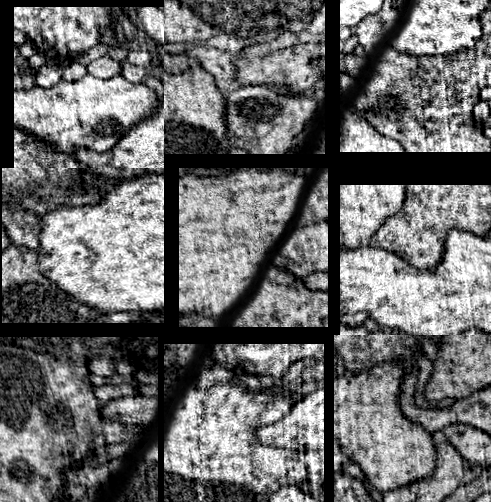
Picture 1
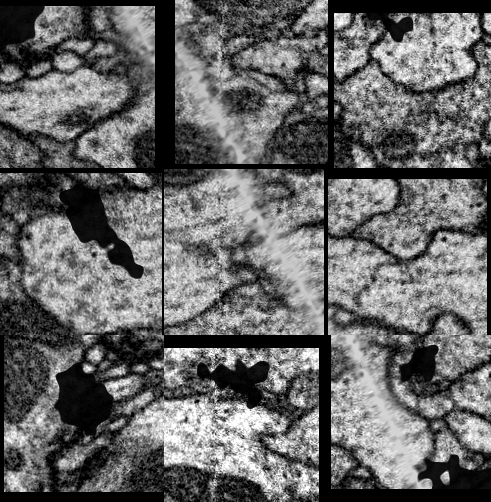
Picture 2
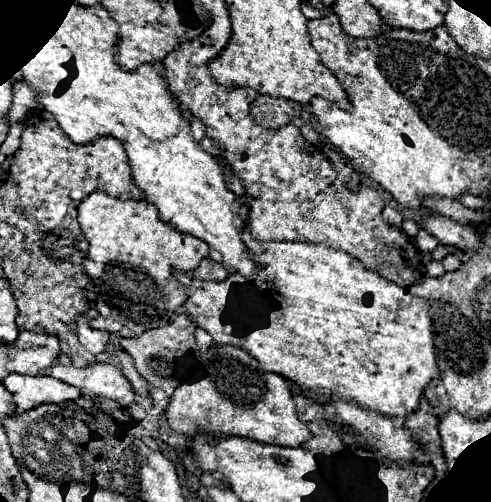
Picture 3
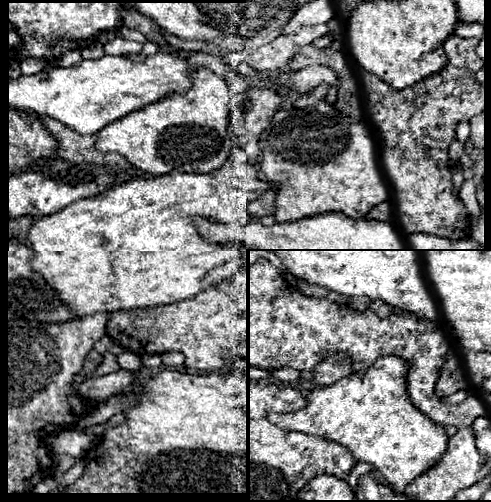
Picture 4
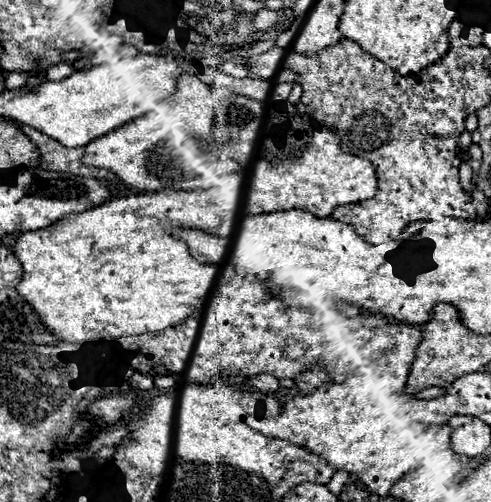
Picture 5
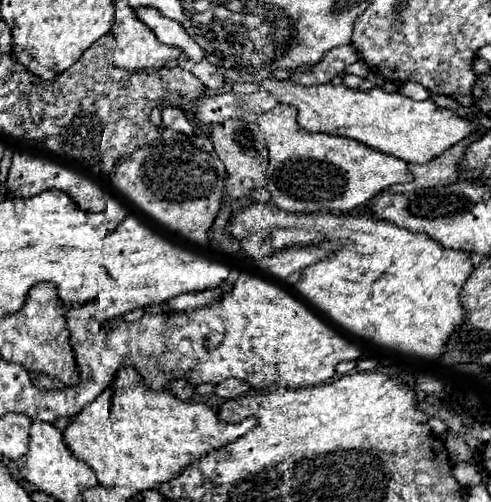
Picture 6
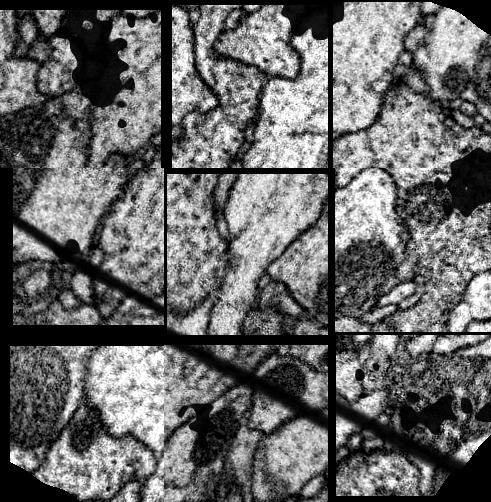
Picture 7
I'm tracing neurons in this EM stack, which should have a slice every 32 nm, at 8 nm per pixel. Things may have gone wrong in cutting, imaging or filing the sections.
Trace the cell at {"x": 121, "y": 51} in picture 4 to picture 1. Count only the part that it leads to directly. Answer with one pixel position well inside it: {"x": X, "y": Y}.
{"x": 141, "y": 59}

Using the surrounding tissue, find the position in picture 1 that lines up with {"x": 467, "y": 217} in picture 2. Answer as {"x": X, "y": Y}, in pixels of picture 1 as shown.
{"x": 474, "y": 216}

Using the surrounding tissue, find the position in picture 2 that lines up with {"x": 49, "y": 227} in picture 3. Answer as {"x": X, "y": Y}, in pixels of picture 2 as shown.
{"x": 417, "y": 152}

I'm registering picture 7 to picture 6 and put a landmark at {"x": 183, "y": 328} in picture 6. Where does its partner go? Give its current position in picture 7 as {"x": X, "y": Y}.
{"x": 217, "y": 163}

